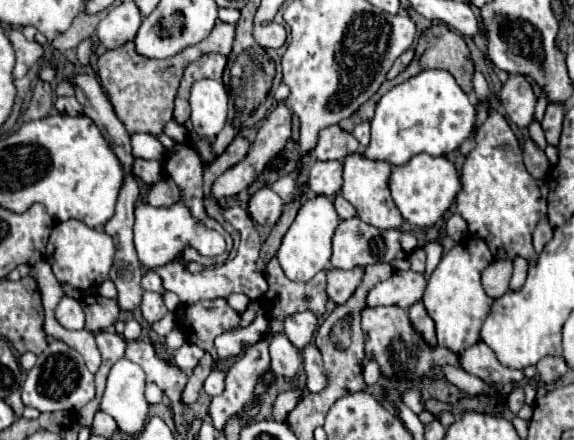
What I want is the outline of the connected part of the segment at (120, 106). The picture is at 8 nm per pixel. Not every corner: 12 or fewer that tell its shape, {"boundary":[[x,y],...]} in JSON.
{"boundary":[[218,19],[198,45],[148,59],[134,41],[98,57],[100,85],[130,135],[162,133],[184,67],[230,55]]}

